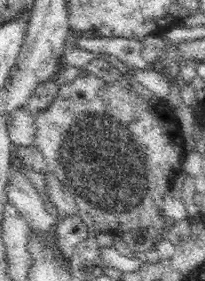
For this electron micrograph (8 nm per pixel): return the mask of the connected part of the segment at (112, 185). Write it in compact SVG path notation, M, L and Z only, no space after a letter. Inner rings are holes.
M90 72L78 75L71 82L60 84L53 103L34 114L34 144L45 157L47 171L72 190L83 224L114 238L135 228L163 228L170 224L168 218L159 214L164 212L164 196L184 161L183 134L167 101L146 90L133 75L118 76L119 80L111 83Z

